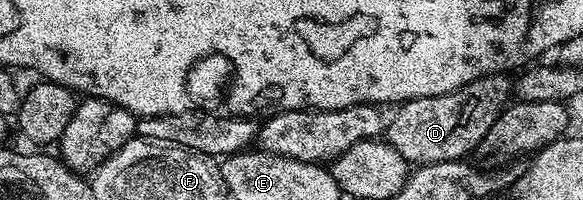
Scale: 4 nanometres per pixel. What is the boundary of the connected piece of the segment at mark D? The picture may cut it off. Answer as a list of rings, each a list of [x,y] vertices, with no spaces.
[[[507,73],[488,74],[445,94],[399,103],[396,115],[387,119],[386,141],[402,152],[409,164],[455,162],[479,147],[486,132],[490,132],[490,124],[509,105],[513,94],[514,82]]]

